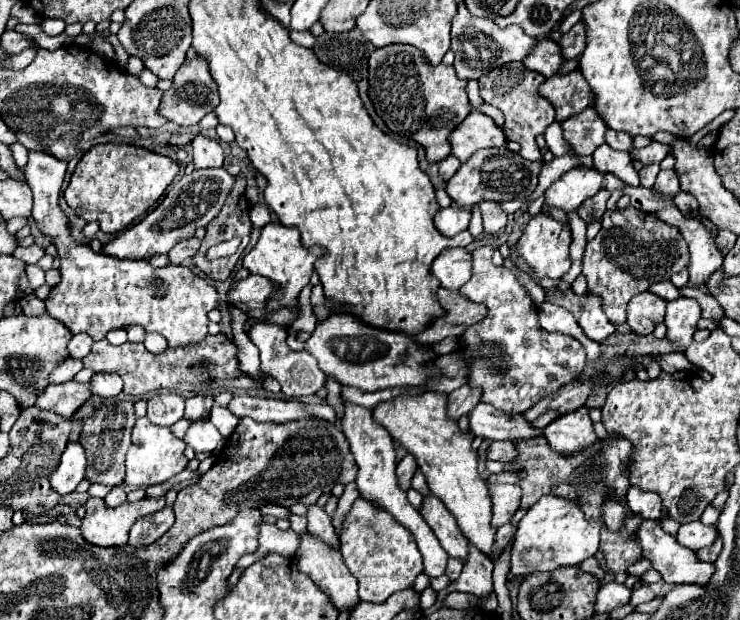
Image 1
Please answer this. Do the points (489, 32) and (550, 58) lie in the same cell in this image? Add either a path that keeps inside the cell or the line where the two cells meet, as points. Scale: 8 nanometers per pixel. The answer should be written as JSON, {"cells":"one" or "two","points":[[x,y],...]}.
{"cells":"two","points":[[523,62],[523,60],[525,60],[526,58],[526,55],[529,55],[530,51],[533,51],[534,45],[537,43],[537,41]]}

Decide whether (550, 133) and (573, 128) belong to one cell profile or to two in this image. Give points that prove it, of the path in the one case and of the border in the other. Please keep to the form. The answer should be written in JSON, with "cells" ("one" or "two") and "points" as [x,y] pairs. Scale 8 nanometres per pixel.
{"cells":"two","points":[[561,124],[564,139],[568,142],[568,145],[570,146],[570,149],[575,153],[575,156]]}

